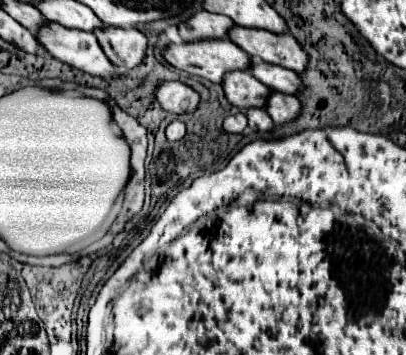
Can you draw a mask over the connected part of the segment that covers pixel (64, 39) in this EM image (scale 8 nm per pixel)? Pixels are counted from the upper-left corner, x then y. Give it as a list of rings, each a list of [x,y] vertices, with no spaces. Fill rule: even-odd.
[[[49,23],[45,29],[37,31],[37,39],[55,59],[75,69],[95,77],[121,77],[117,67],[103,53],[97,37],[89,31],[75,31]]]

